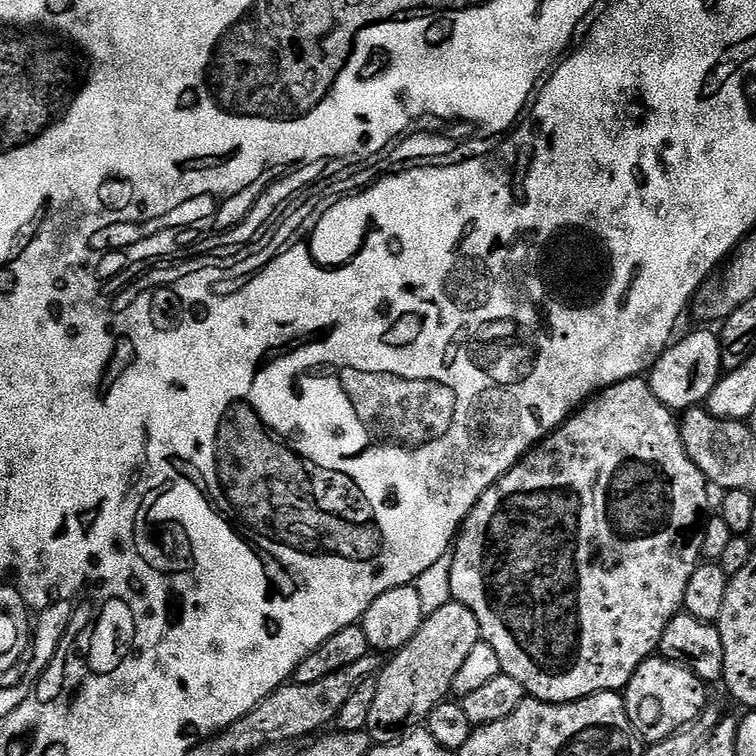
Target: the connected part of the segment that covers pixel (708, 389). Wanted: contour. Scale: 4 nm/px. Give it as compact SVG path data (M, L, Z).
M696 330L673 341L648 372L648 381L655 397L673 412L684 412L707 401L723 375L721 344L715 331Z

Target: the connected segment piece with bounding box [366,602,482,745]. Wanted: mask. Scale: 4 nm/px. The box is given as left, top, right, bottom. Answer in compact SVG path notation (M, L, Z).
M455 602L442 606L442 610L434 610L434 614L424 617L422 626L410 642L391 657L392 660L383 665L376 680L374 706L370 710L370 722L367 734L373 745L393 744L401 736L419 729L427 721L428 715L434 706L445 703L452 692L454 678L458 678L458 669L466 663L470 650L482 643L478 618L474 618L474 610Z

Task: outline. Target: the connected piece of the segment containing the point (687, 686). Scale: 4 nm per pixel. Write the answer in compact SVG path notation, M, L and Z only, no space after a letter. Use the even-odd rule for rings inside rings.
M663 658L644 660L622 690L626 714L641 741L664 740L695 722L710 704L708 692L704 688L707 688L705 681L686 670L686 666L678 666Z

